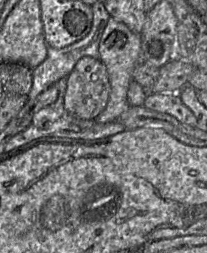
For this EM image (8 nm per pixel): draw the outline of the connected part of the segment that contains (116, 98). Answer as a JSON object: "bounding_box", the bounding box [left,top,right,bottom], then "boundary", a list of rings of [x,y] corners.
{"bounding_box":[94,17,141,123],"boundary":[[[110,17],[99,39],[97,56],[106,67],[110,82],[110,94],[106,107],[94,119],[96,123],[116,122],[129,108],[127,93],[130,83],[133,81],[134,70],[140,62],[140,49],[141,34],[134,33],[124,23],[117,22]]]}

